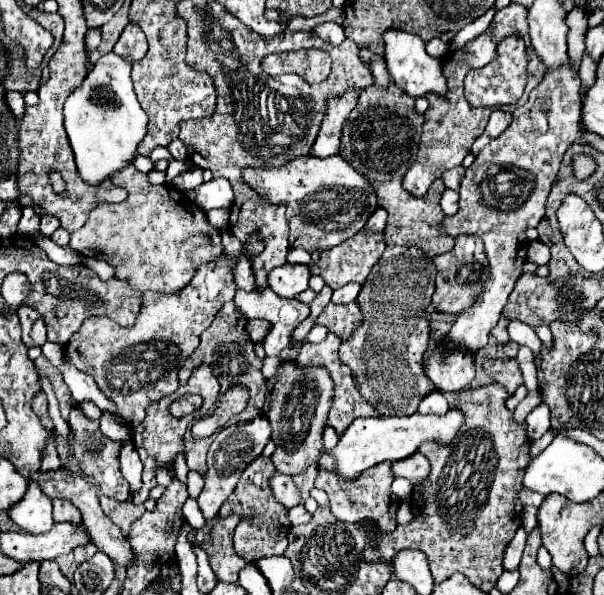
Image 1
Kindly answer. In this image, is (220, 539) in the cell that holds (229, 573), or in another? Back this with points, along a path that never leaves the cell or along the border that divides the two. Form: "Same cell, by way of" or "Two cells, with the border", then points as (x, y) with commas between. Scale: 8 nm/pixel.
Same cell, by way of (219, 556)

